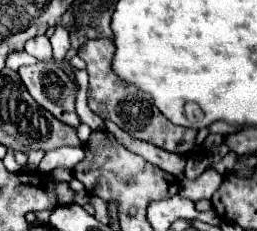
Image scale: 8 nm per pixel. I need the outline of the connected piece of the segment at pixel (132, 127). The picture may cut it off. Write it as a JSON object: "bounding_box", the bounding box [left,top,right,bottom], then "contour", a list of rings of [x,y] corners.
{"bounding_box":[78,39,202,157],"contour":[[[90,39],[78,49],[78,57],[86,61],[86,71],[90,75],[90,89],[88,89],[88,107],[98,113],[102,119],[114,121],[120,129],[128,131],[132,137],[148,141],[164,151],[178,153],[184,157],[200,155],[202,147],[196,145],[196,129],[186,129],[170,123],[160,109],[154,105],[148,93],[142,93],[132,83],[122,81],[112,71],[112,57],[114,57],[114,41],[112,39]]]}

